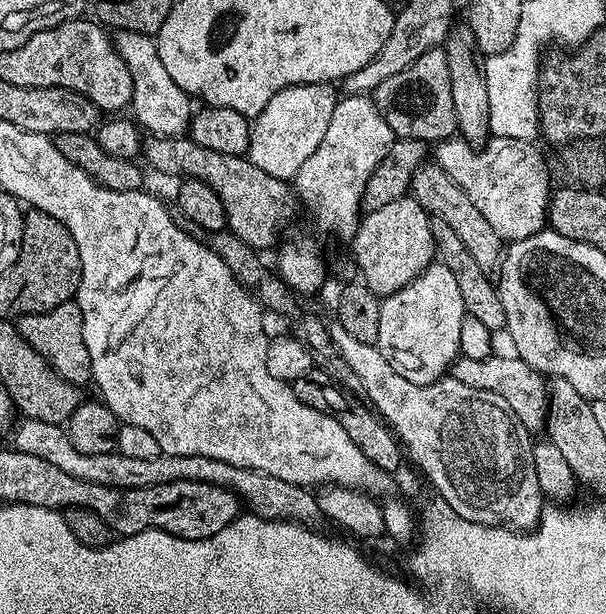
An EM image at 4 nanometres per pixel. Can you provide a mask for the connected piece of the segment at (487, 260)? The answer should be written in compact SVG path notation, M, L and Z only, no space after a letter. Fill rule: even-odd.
M435 163L421 165L420 170L412 177L410 193L429 215L440 217L450 223L450 227L454 227L458 239L466 243L466 251L470 251L470 256L473 257L474 263L478 263L480 269L492 271L499 266L502 242L498 231L490 227L482 211L478 211L478 207L474 207L474 203L470 201L470 195L466 195L466 191L462 191L462 187L458 187L458 183L454 183L454 179L446 175L446 171L442 171Z

